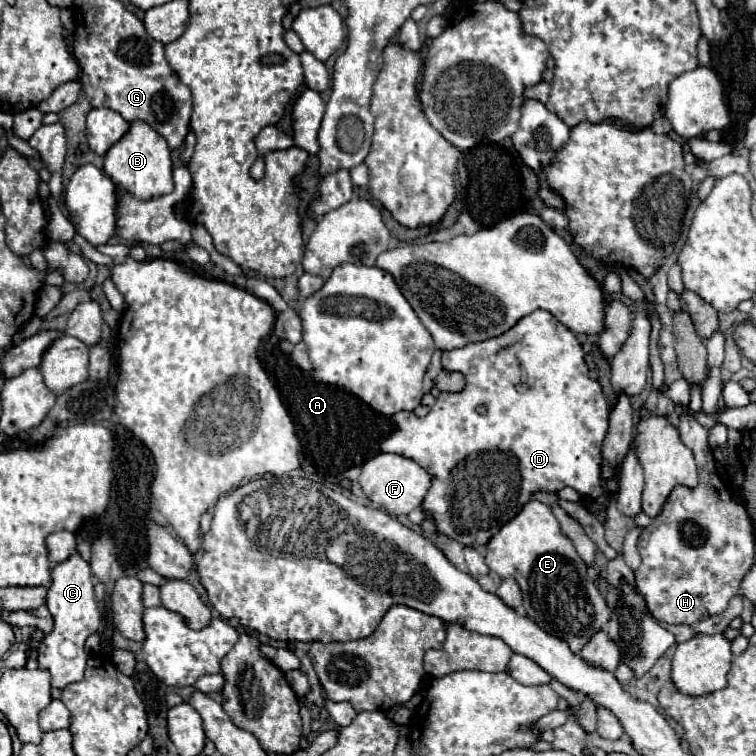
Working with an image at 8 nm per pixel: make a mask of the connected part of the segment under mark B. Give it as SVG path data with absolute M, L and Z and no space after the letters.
M134 122L128 136L114 144L104 156L104 172L138 200L152 200L174 190L172 158L166 140L144 122Z

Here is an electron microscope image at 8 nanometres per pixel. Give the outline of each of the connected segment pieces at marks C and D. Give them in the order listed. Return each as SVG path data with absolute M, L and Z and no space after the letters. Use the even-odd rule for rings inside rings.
M78 552L52 568L52 586L46 596L46 606L54 616L54 630L46 634L38 646L38 666L50 672L52 688L62 690L68 684L82 680L88 660L84 652L84 640L92 632L100 630L100 612L94 596L94 574L90 564Z
M536 310L498 338L442 352L442 368L462 372L466 378L464 390L440 394L424 418L412 412L398 412L394 420L396 432L380 446L382 452L414 460L432 476L432 486L422 502L422 510L428 520L434 520L440 534L458 540L462 546L480 548L526 506L534 492L558 492L570 486L582 496L598 498L604 492L618 490L616 478L606 482L600 478L600 448L606 436L608 404L600 384L588 376L580 348L578 338L564 324L550 312ZM532 334L550 334L550 338L532 342ZM486 450L500 450L508 454L508 458L468 458Z

